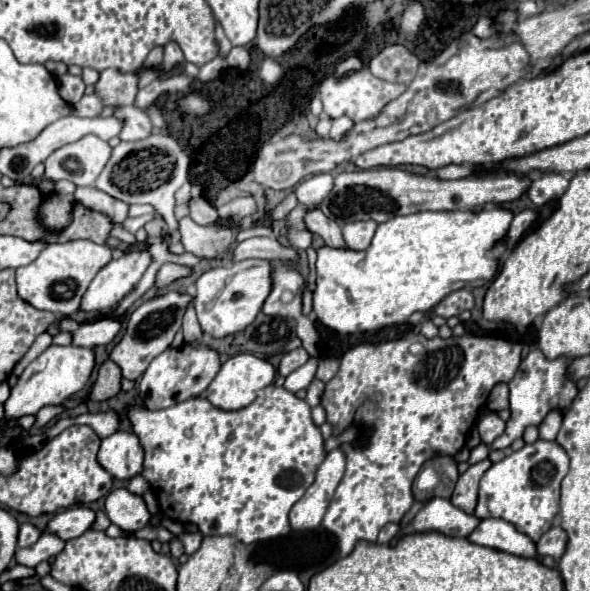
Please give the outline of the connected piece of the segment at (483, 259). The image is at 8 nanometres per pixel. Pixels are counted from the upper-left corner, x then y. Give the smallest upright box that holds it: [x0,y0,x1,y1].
[314,207,512,335]

